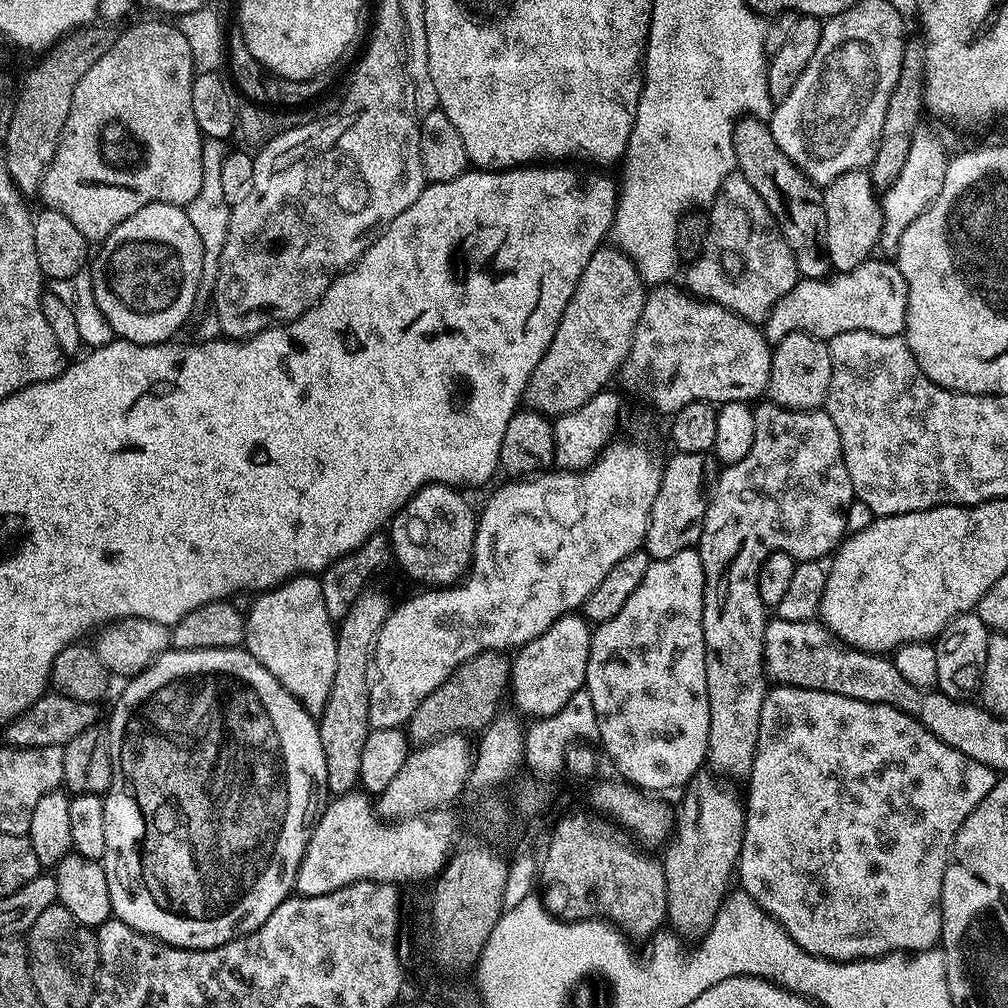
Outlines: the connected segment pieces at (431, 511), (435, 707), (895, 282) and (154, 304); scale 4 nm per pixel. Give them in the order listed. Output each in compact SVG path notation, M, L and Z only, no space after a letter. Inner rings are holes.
M427 484L406 502L406 506L390 521L390 552L400 563L400 568L412 580L421 580L421 585L446 588L455 586L467 577L472 566L472 551L476 541L477 513L464 501L465 493L451 484Z
M492 649L479 652L456 668L433 693L419 703L418 710L409 720L406 730L416 744L428 743L439 736L453 735L470 730L481 731L499 711L497 703L507 693L511 681L511 659L503 651Z
M869 258L854 270L836 272L827 278L797 279L796 284L772 307L762 331L775 346L791 332L805 332L819 340L830 341L847 332L873 332L898 336L904 331L908 287L895 263Z
M151 204L142 210L138 210L138 214L134 214L130 218L126 218L126 222L122 222L118 227L106 237L99 245L100 253L95 253L94 259L90 264L92 274L92 289L94 290L94 298L98 302L98 310L102 310L102 314L106 318L106 322L110 322L113 337L121 340L129 340L135 344L162 344L173 339L172 336L184 323L188 320L188 315L197 307L195 302L195 292L198 290L199 275L202 274L202 242L193 223L187 217L185 209L178 204Z

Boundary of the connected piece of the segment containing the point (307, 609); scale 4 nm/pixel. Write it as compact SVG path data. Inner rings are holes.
M312 574L295 576L278 588L259 593L246 613L244 625L246 651L258 658L311 716L319 718L326 698L330 698L330 686L334 686L337 630L330 614L326 614L319 579Z

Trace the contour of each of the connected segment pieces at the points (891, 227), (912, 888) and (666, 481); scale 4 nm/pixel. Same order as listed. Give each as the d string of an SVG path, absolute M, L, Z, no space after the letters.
M921 126L916 129L914 134L914 142L910 142L910 154L906 157L906 163L902 166L902 174L898 174L898 182L894 182L892 188L887 188L882 194L882 211L884 214L884 225L880 230L879 251L892 254L895 253L898 242L902 238L902 230L906 230L906 226L910 226L910 222L914 222L914 218L918 218L928 209L934 202L934 198L938 198L938 194L942 190L942 182L946 178L946 170L950 159L949 153L944 153L944 148L940 145L939 140L930 132L927 127Z
M773 687L765 695L762 702L762 718L758 718L758 742L756 743L756 753L752 763L752 775L747 777L746 780L746 785L748 784L748 800L746 798L744 841L740 847L740 859L738 861L739 887L746 894L750 894L750 898L754 898L754 902L758 902L758 906L762 906L764 912L771 914L788 931L790 938L794 938L794 942L798 942L798 946L802 946L802 950L806 950L815 956L824 956L828 960L847 962L849 960L875 960L894 952L927 952L935 949L940 944L940 931L942 930L940 895L942 894L944 875L948 869L952 843L956 840L956 835L962 826L962 822L966 822L966 818L970 818L970 814L979 806L982 798L986 798L986 794L990 794L990 790L994 790L997 779L997 773L993 769L986 767L982 762L978 762L966 754L962 754L962 750L950 746L945 740L938 738L924 725L923 719L917 718L908 712L903 712L892 704L871 704L870 702L860 701L858 698L844 697L842 694L823 692L818 689Z
M676 452L669 458L668 465L663 465L658 494L650 510L650 522L642 545L643 551L652 560L674 558L674 554L699 545L708 509L706 484L704 488L704 471L708 468L708 459L705 454Z

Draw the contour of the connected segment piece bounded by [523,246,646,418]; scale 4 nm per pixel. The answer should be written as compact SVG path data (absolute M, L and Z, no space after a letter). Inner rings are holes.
M614 246L597 248L586 270L582 270L582 278L578 278L578 286L570 302L566 302L562 322L558 322L558 330L554 330L554 338L546 354L542 354L542 362L538 362L538 366L534 366L534 374L530 374L523 403L533 412L541 412L544 416L555 418L578 410L578 406L590 402L590 398L605 391L609 387L608 379L611 376L613 379L619 373L621 364L628 357L632 335L636 333L638 318L642 314L645 295L644 280L624 252Z

